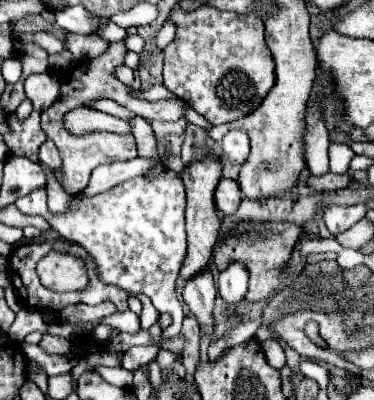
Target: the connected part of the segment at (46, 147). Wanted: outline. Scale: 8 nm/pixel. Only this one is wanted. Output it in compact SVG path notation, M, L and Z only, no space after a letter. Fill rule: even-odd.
M47 139L39 147L39 161L45 163L45 165L49 165L51 169L59 169L61 167L61 157L59 157L59 153L57 153L57 149L55 149L55 145L53 145L51 139Z

